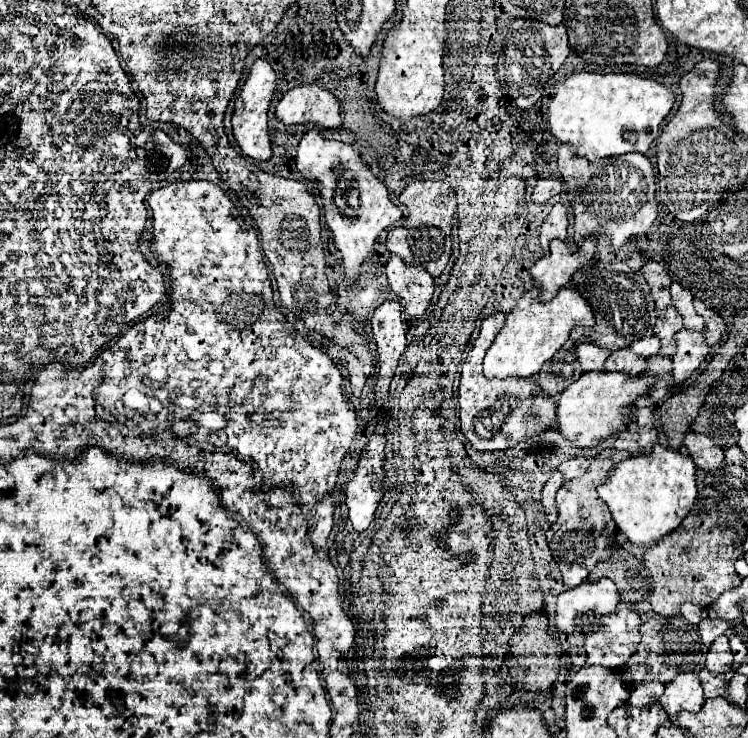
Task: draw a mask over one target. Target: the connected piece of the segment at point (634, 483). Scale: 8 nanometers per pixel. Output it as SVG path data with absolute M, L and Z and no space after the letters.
M657 444L649 456L621 462L621 466L613 470L609 482L597 490L611 508L617 528L625 532L631 542L647 546L677 530L681 520L693 510L697 496L695 464L689 456Z

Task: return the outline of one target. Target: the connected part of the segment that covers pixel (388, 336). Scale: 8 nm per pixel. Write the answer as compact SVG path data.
M383 302L371 320L377 344L377 370L397 370L397 362L405 352L405 324L401 320L399 302Z

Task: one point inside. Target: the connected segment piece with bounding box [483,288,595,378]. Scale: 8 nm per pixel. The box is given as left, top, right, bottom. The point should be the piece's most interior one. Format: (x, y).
(534, 331)

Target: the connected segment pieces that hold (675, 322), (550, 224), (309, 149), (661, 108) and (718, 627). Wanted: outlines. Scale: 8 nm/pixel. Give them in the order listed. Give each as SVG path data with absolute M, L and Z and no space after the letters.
M669 304L667 308L659 310L659 316L657 316L657 324L655 324L655 334L661 338L661 354L663 356L673 356L677 352L677 346L675 346L675 334L683 328L683 320L681 320L681 314Z
M555 204L541 226L541 246L547 250L551 240L555 240L555 238L565 240L567 238L567 226L569 226L567 208L563 204Z
M309 130L297 146L297 170L305 180L315 182L321 204L325 208L325 222L333 234L335 246L343 256L345 276L355 284L359 280L361 264L373 254L377 236L401 220L401 210L389 200L387 188L371 174L367 164L359 158L353 146L325 140L319 132Z
M573 74L569 86L557 84L557 92L549 104L548 121L551 134L563 142L573 144L577 154L589 158L619 156L625 152L649 152L657 140L661 122L675 106L675 92L657 80L637 74Z
M711 618L701 620L701 622L699 622L701 642L709 648L709 646L715 642L715 638L719 638L719 636L723 636L723 634L727 632L729 626L731 626L731 624L725 622L725 620L711 620Z

